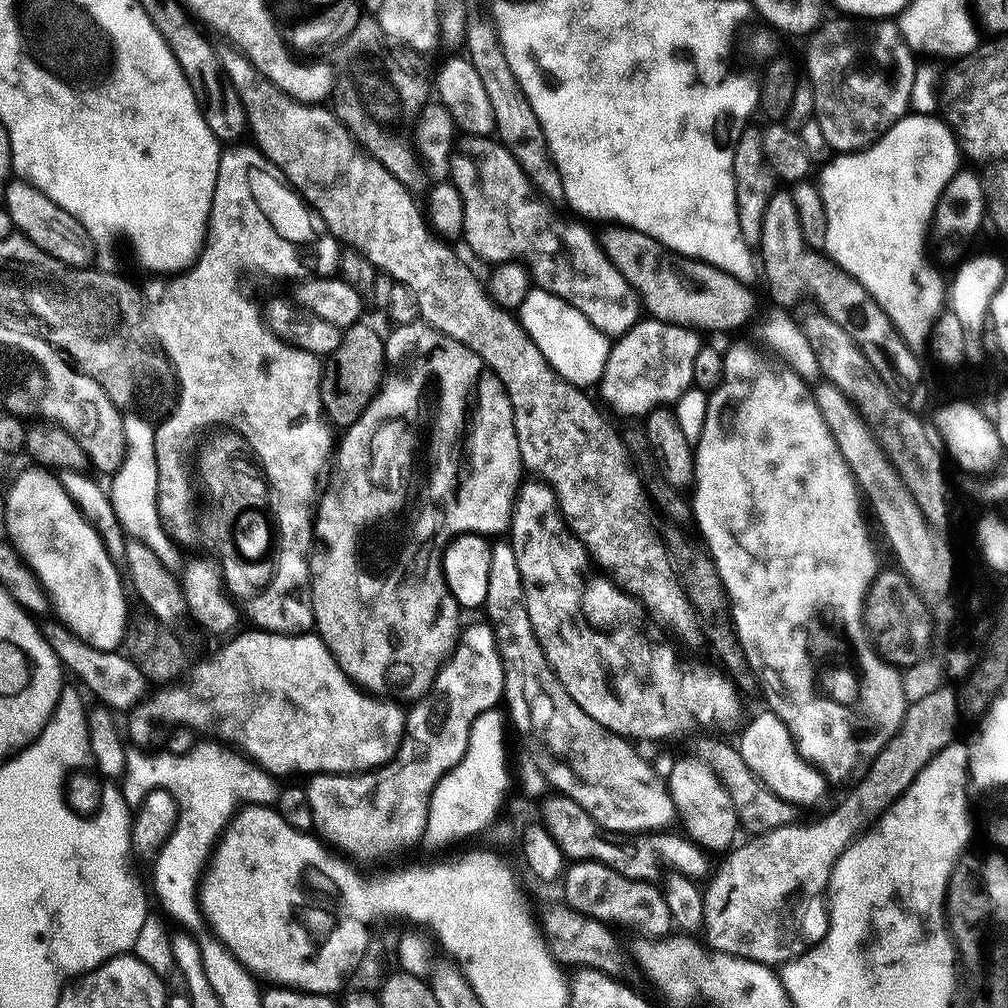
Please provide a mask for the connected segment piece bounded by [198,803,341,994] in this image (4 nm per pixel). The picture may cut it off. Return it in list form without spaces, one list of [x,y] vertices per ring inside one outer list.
[[[251,804],[241,807],[229,820],[202,877],[198,895],[207,927],[257,977],[265,976],[272,980],[268,982],[288,990],[301,988],[304,994],[310,994],[313,988],[331,988],[334,994],[339,993],[336,964],[312,964],[312,940],[324,940],[320,932],[312,932],[312,928],[316,928],[316,912],[304,912],[304,908],[300,908],[302,886],[300,864],[296,864],[296,860],[300,860],[304,852],[296,852],[296,848],[312,848],[312,844],[308,844],[308,840],[300,840],[303,832],[290,827],[275,807]]]

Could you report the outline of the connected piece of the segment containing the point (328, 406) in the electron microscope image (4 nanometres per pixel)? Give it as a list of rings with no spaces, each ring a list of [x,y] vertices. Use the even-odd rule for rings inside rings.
[[[357,322],[346,328],[340,337],[338,350],[332,355],[336,372],[338,392],[325,391],[322,397],[322,409],[325,417],[338,418],[345,414],[346,408],[361,411],[376,395],[383,380],[385,359],[383,337],[365,322]]]

